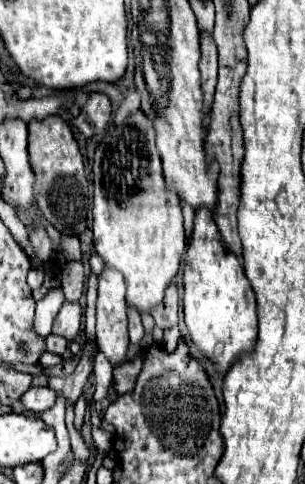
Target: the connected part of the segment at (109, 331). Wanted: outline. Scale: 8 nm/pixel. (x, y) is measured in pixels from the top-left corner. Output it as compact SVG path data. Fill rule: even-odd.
M104 267L98 275L96 303L96 339L100 351L116 365L126 361L128 319L126 319L126 287L120 271Z

